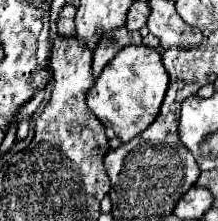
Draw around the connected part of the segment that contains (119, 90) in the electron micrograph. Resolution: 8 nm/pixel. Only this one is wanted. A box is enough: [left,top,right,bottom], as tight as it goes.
[87,45,169,143]

